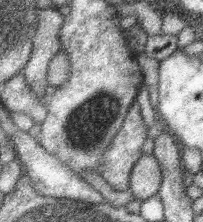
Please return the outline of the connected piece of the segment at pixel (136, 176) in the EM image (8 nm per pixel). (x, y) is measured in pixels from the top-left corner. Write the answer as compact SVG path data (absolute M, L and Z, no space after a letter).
M141 155L129 177L129 191L135 195L135 201L143 203L147 197L159 193L161 181L163 173L159 161L153 155Z

